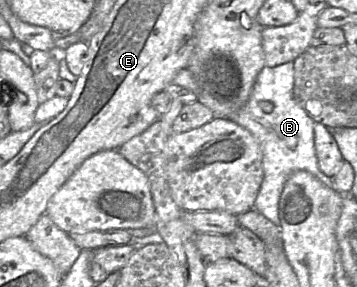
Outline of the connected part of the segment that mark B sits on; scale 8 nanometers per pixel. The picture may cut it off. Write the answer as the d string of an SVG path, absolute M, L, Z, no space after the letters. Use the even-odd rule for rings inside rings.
M294 62L276 67L265 66L260 71L247 103L228 118L248 130L260 143L263 153L264 177L255 201L254 209L237 216L239 225L249 229L267 245L283 248L279 219L279 201L287 179L296 171L304 170L322 183L336 190L332 179L318 166L314 146L314 121L293 98ZM262 101L270 101L274 107L270 113L260 108Z

